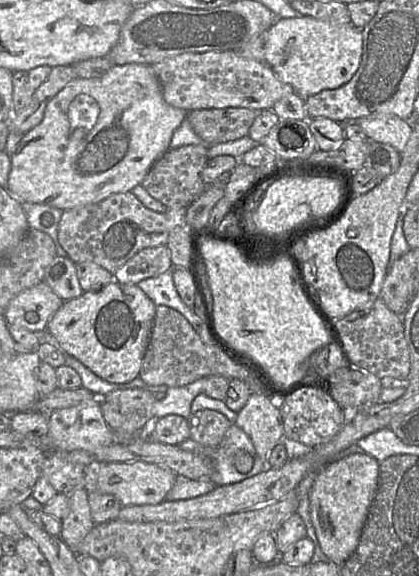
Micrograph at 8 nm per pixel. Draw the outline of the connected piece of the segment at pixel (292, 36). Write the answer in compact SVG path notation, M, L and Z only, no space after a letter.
M300 16L279 19L266 31L266 64L302 98L349 82L359 68L362 52L361 30L352 23L337 24Z

